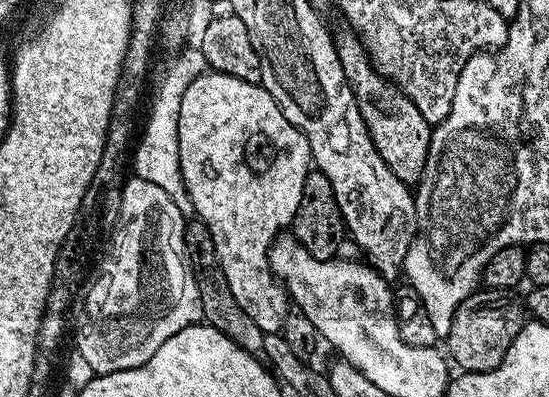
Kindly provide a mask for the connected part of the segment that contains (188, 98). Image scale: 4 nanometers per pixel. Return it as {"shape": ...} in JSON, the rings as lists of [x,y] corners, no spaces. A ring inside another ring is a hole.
{"shape":[[[206,72],[183,92],[179,106],[179,152],[185,190],[191,196],[196,217],[205,222],[211,232],[223,276],[227,276],[227,284],[231,284],[231,293],[239,300],[239,308],[259,324],[264,334],[278,333],[288,316],[291,299],[269,267],[269,249],[282,233],[281,222],[291,221],[298,213],[298,200],[303,199],[307,173],[307,166],[301,162],[308,163],[313,156],[309,141],[301,130],[290,124],[287,116],[283,116],[279,104],[264,86],[235,76]]]}

